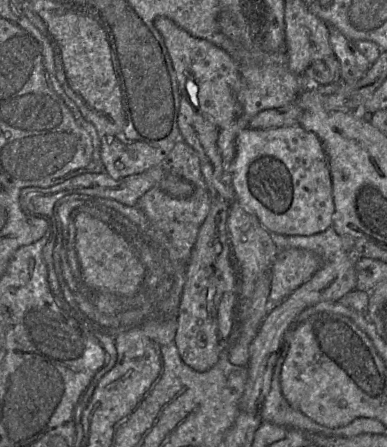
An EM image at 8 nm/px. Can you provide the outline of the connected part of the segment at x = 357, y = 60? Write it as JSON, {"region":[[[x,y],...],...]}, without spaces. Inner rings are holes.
{"region":[[[329,27],[329,41],[340,63],[341,80],[355,82],[368,71],[370,64],[357,45],[337,29]]]}

